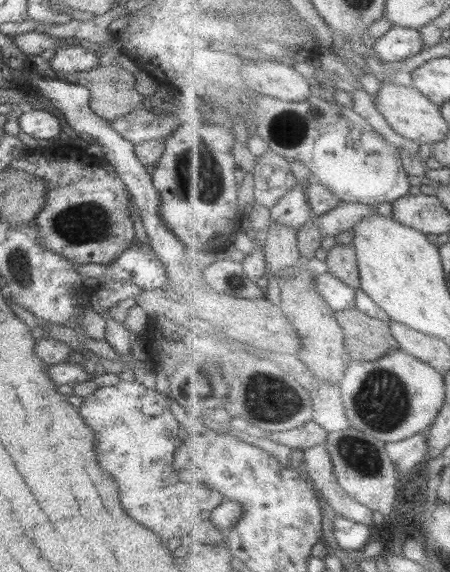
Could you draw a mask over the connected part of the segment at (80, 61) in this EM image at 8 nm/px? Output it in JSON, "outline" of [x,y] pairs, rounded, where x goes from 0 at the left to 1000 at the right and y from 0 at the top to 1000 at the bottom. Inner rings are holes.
{"outline":[[[162,75],[127,84],[109,112],[124,128],[144,129],[151,124],[180,126],[209,121],[224,114],[224,107],[196,84]]]}

